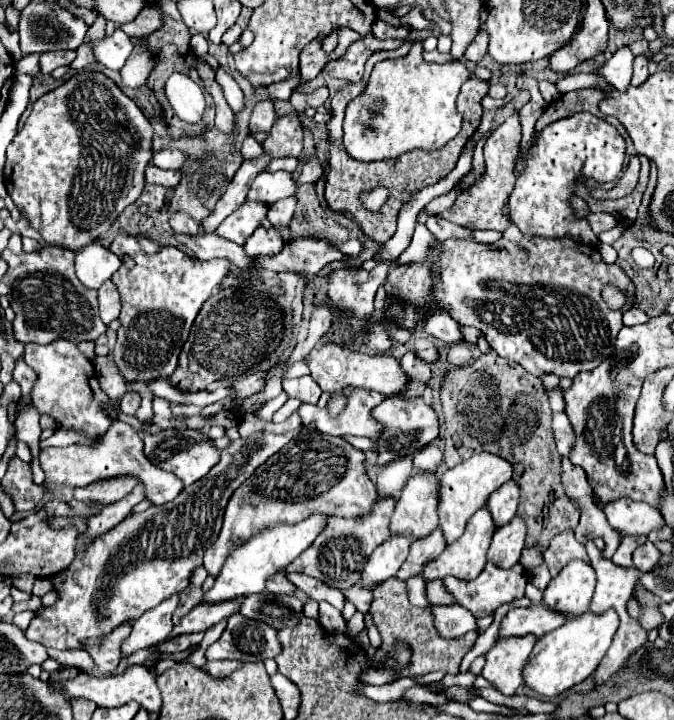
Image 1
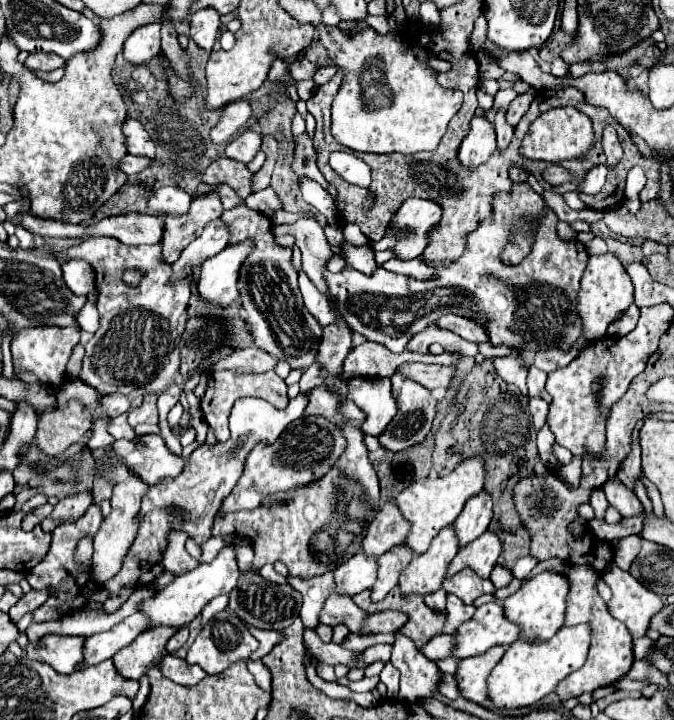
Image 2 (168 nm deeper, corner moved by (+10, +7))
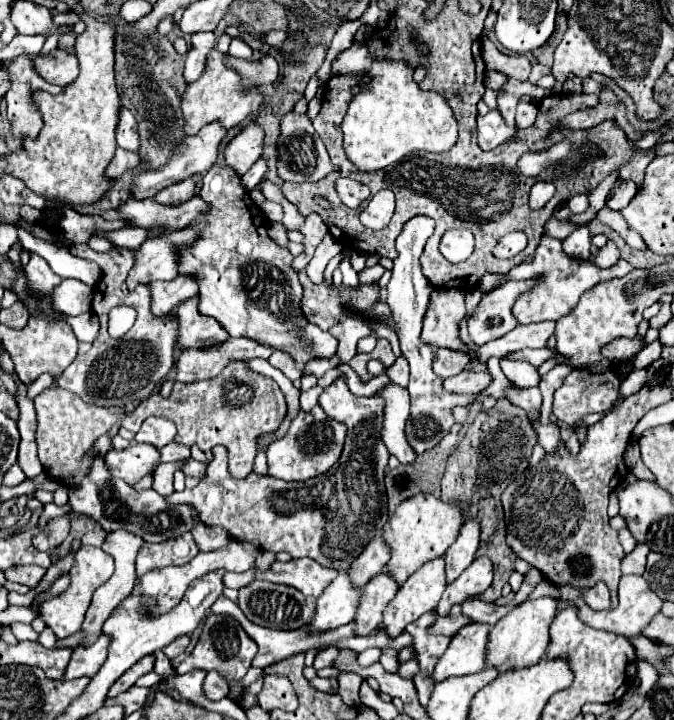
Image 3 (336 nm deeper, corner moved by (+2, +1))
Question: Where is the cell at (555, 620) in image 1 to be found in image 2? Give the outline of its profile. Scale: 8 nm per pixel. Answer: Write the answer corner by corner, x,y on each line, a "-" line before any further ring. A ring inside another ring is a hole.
496,602
476,608
474,616
452,632
452,658
480,656
492,646
508,646
520,636
520,628
504,618

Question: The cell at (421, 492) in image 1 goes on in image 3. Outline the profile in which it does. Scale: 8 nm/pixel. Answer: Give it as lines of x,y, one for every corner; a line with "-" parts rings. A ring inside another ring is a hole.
376,536
348,570
354,586
364,586
370,578
384,572
388,560
390,560
390,546
382,536

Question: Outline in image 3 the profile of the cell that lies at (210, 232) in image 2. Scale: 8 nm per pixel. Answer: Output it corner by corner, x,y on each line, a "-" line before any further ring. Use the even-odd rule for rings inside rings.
180,274
168,282
154,282
152,286
152,312
156,316
172,312
182,300
198,294
198,280
192,274

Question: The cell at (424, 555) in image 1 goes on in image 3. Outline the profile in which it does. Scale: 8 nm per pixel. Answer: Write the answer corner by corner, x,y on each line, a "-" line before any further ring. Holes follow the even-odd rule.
388,572
374,576
364,586
362,604
356,614
356,634
358,636
372,634
380,626
382,612
388,606
388,602
396,596
396,592
398,592
398,582
390,578

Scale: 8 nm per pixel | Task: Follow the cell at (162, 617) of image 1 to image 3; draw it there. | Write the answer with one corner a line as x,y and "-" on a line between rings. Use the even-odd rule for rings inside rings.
102,634
94,644
76,648
72,654
72,660
66,668
66,680
70,678
80,678
80,676
94,676
100,666
106,662
108,656
108,646
110,646
110,636

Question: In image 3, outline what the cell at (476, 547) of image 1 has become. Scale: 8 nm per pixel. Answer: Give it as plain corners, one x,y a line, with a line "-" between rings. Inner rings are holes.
438,556
430,562
426,562
418,572
414,572
404,584
402,588
398,590
398,594
394,596
394,600
386,606
386,612
384,612
384,626
386,626
386,632
388,636
398,636
404,626
412,620
418,620
422,614
434,610
438,606
438,600
446,588
446,564
444,564
444,556

